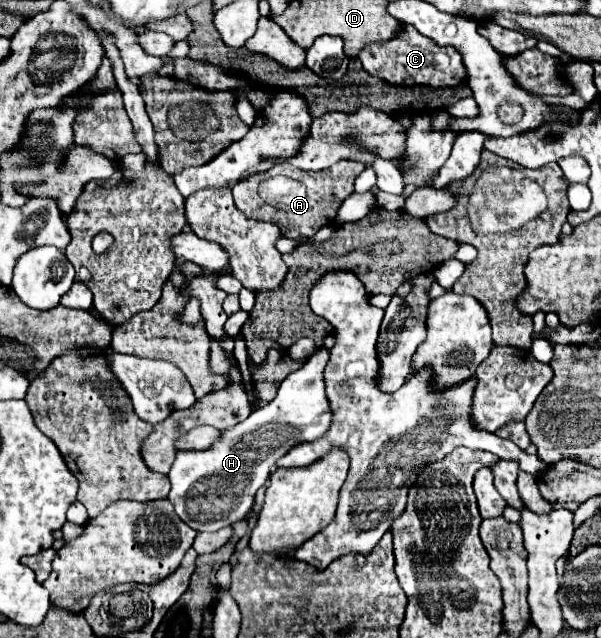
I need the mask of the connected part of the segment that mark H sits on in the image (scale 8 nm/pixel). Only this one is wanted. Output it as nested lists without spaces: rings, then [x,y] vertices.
[[[319,348],[299,370],[291,372],[279,386],[279,394],[275,400],[263,404],[259,410],[253,410],[247,420],[241,424],[229,428],[223,432],[223,438],[215,442],[209,450],[179,450],[177,458],[171,466],[169,480],[171,480],[171,492],[169,492],[169,502],[175,506],[177,516],[193,530],[197,532],[215,532],[219,528],[225,528],[249,512],[253,506],[253,496],[261,488],[261,484],[267,480],[267,474],[273,470],[275,462],[285,456],[293,446],[319,440],[321,436],[327,434],[327,428],[331,428],[331,404],[325,396],[325,380],[323,380],[323,370],[329,358],[327,348]]]

